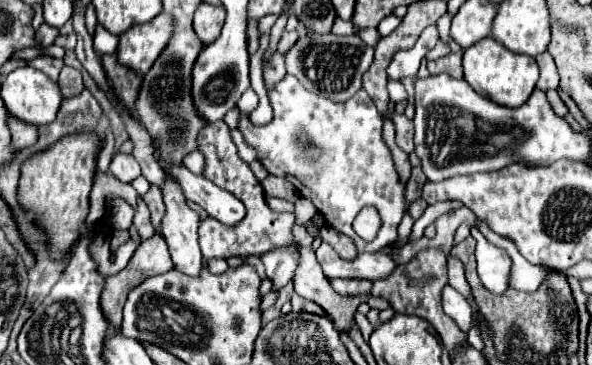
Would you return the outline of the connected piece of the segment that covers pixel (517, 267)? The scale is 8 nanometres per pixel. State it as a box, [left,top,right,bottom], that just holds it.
[476,221,546,291]

